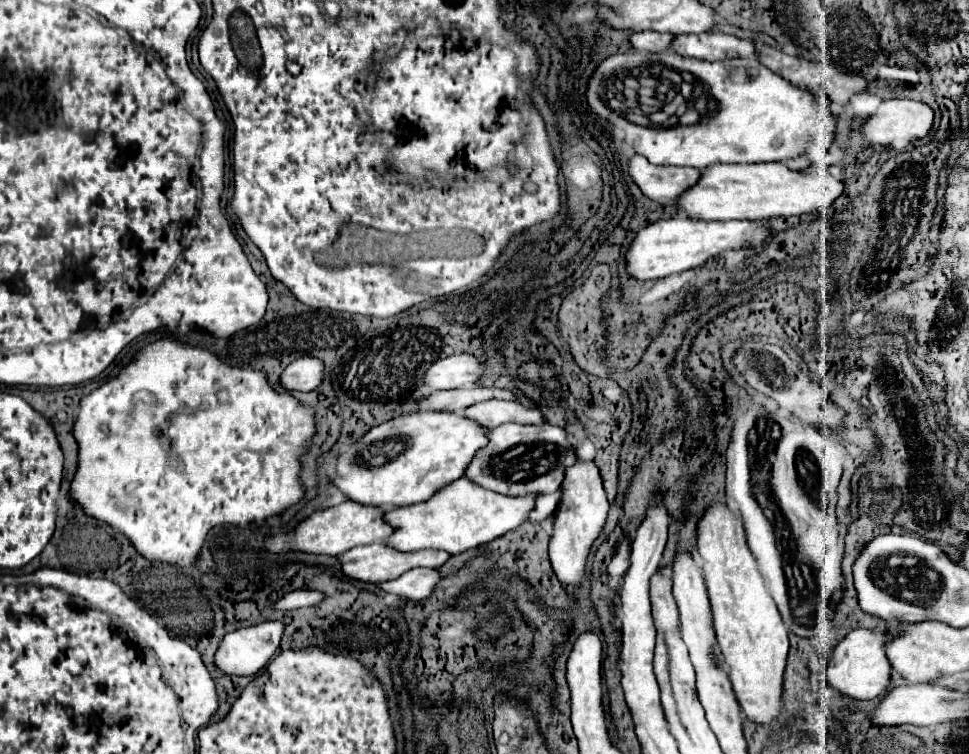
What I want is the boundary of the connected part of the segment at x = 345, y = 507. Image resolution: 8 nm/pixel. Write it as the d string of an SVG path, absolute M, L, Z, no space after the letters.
M343 502L339 506L319 510L307 520L303 520L295 532L281 534L265 540L265 550L271 554L281 554L289 550L299 552L313 552L313 554L343 554L353 546L365 546L373 542L383 542L393 534L393 526L385 522L385 510L377 506L361 506L359 502Z

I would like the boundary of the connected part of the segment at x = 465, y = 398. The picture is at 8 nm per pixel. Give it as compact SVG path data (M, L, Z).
M471 388L471 390L441 390L441 392L433 392L427 400L431 404L431 410L443 410L443 412L463 412L465 408L477 404L477 402L485 402L485 400L517 400L517 396L511 390L505 388Z

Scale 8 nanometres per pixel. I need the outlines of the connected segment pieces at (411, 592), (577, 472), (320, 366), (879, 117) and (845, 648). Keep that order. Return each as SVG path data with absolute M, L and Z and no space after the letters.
M413 568L395 580L383 582L381 588L385 592L399 594L407 600L425 600L433 594L439 580L441 574L435 568Z
M577 460L575 466L567 468L565 482L563 482L563 494L559 502L561 502L561 508L553 522L553 534L549 542L549 560L551 560L553 572L557 580L561 582L561 586L571 596L575 596L575 592L579 590L585 578L585 564L587 564L589 550L593 542L599 538L607 522L607 514L609 514L609 502L607 502L603 482L601 482L595 462L585 464Z
M303 356L285 368L285 372L281 374L281 384L287 390L311 392L323 382L323 376L325 376L325 364L319 358Z
M885 100L881 110L871 116L863 134L871 144L907 146L913 140L925 138L933 126L933 110L917 100Z
M857 628L847 638L843 638L835 646L827 662L827 680L831 688L857 700L871 700L883 694L891 682L891 666L885 654L885 646L893 642L893 638L897 638L897 628L885 628L885 630Z

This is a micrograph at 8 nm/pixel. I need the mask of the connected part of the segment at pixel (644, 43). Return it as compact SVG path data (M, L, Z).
M635 32L631 36L631 44L637 50L665 52L665 50L671 50L673 38L675 38L673 34L661 34L661 32Z

